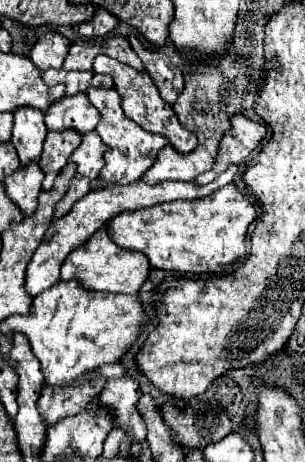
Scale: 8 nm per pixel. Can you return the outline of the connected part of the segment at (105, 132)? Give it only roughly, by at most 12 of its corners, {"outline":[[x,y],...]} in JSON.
{"outline":[[88,89],[108,145],[100,187],[136,183],[168,145],[138,129],[116,89]]}

